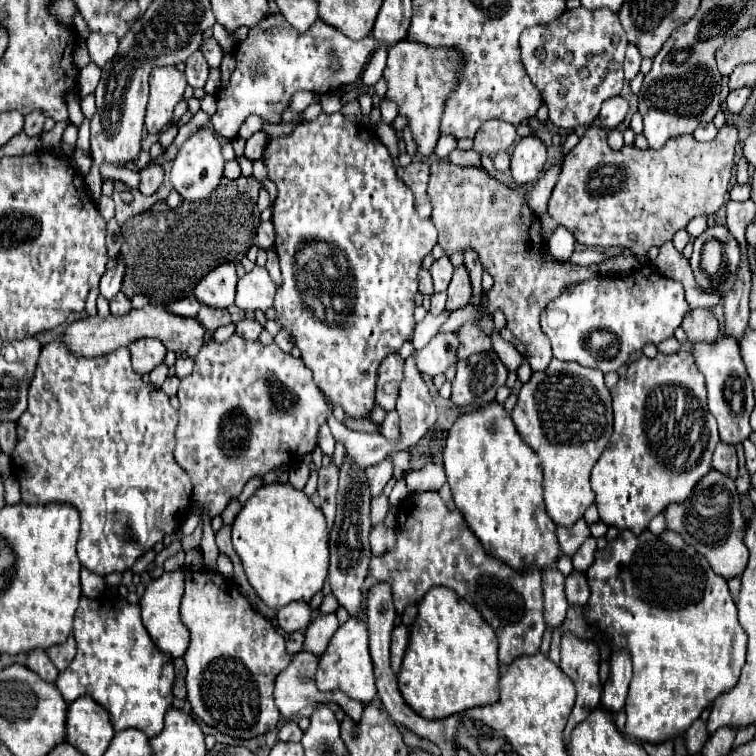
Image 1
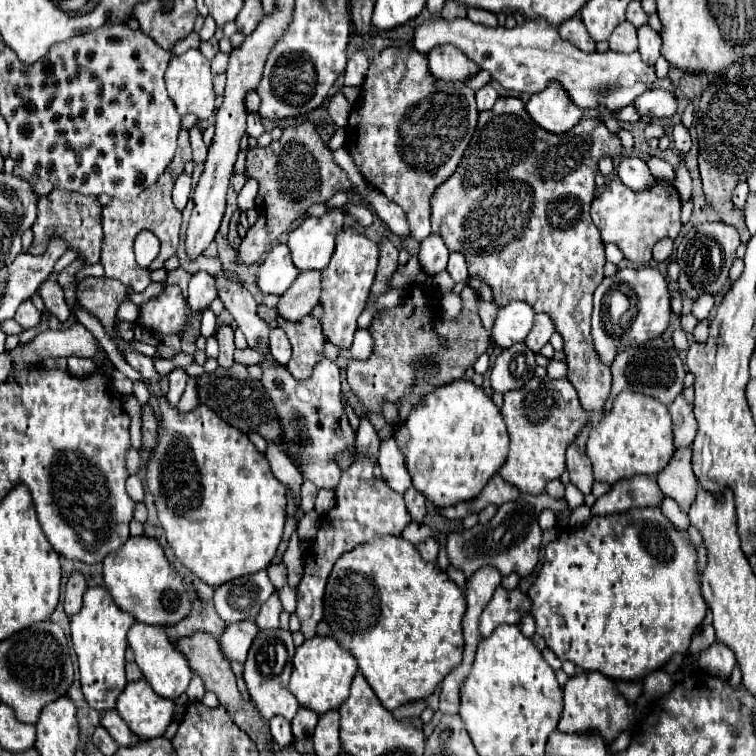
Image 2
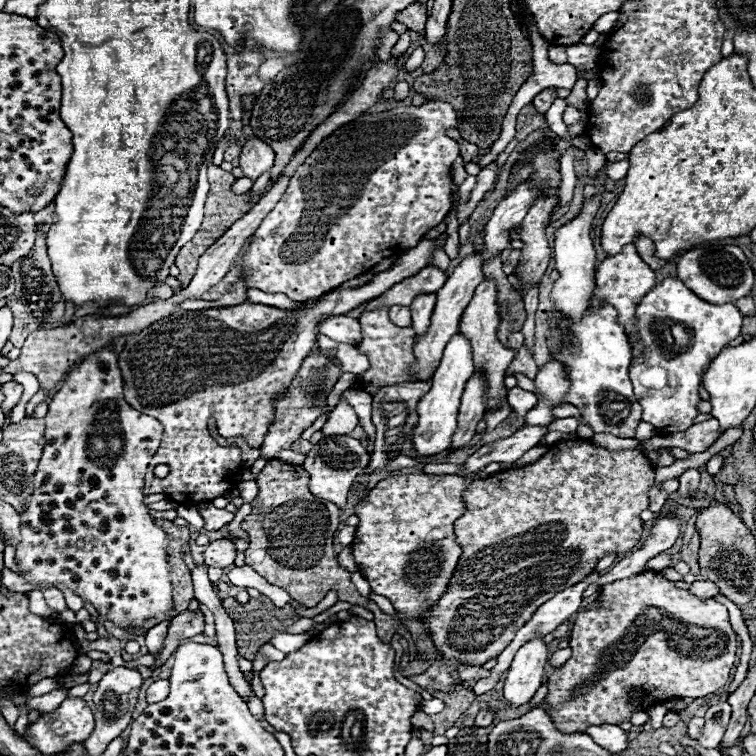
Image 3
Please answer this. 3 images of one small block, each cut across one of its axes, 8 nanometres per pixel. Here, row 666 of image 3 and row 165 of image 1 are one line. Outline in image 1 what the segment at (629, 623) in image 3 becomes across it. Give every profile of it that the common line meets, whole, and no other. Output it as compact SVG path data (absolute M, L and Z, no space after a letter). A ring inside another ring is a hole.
M726 124L712 142L698 142L692 134L682 134L678 138L670 138L660 150L638 150L636 146L624 146L622 150L614 152L606 142L606 130L590 126L576 148L562 160L560 176L548 202L548 212L540 216L542 238L548 244L552 232L558 226L564 226L578 244L630 248L638 262L644 262L652 246L662 246L664 242L672 240L672 236L694 216L716 214L716 210L724 204L736 140L738 130Z

